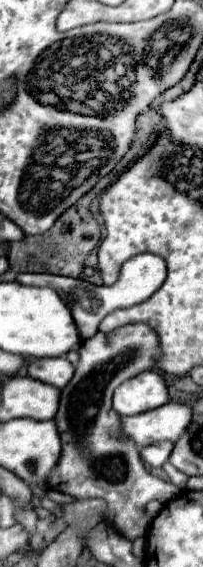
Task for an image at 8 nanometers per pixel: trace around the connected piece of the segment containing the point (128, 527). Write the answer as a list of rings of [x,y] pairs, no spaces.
[[[141,323],[125,325],[107,337],[97,333],[83,341],[75,375],[61,391],[59,411],[55,415],[63,449],[55,471],[49,473],[49,489],[73,499],[105,499],[109,505],[107,521],[111,521],[111,525],[131,541],[147,535],[147,527],[151,523],[145,511],[147,503],[153,499],[169,503],[171,497],[179,493],[173,483],[163,481],[145,469],[135,443],[119,433],[119,415],[111,407],[113,391],[125,379],[153,369],[157,353],[157,335],[151,327]]]

